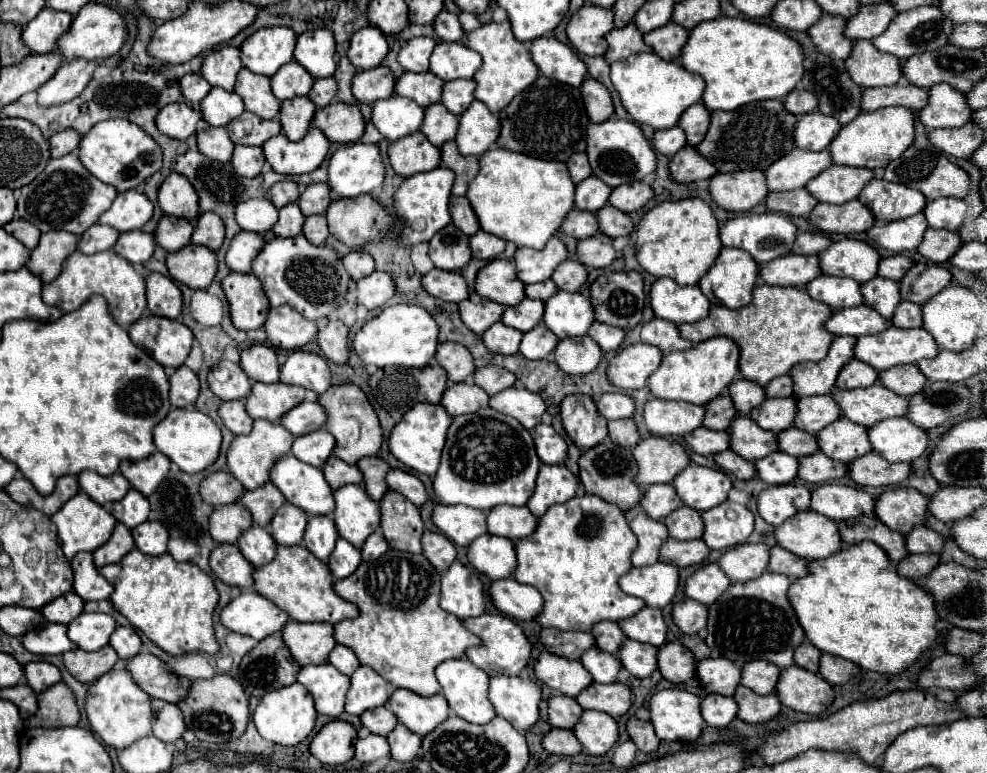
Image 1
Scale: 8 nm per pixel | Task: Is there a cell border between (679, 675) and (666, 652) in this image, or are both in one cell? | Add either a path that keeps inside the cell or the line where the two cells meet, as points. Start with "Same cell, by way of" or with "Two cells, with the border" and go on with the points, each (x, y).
Same cell, by way of (679, 661)

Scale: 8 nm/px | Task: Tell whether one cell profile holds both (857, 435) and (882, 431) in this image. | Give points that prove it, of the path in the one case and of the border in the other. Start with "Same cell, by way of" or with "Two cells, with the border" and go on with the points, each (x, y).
Two cells, with the border (868, 429), (867, 434), (869, 442), (872, 446), (872, 451)

